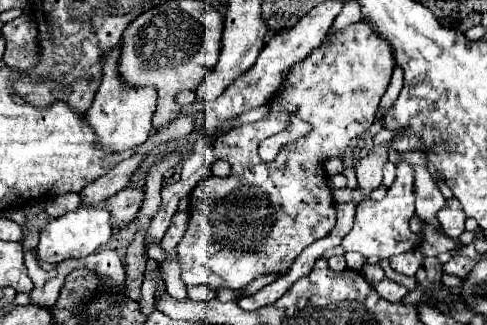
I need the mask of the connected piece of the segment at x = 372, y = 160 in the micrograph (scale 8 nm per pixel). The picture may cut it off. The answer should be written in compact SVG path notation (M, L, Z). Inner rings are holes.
M391 140L383 142L379 146L373 146L357 164L355 164L355 174L357 174L357 186L349 188L333 188L333 198L335 202L361 202L371 196L375 188L381 186L383 178L383 166L387 164L387 156L391 152Z

